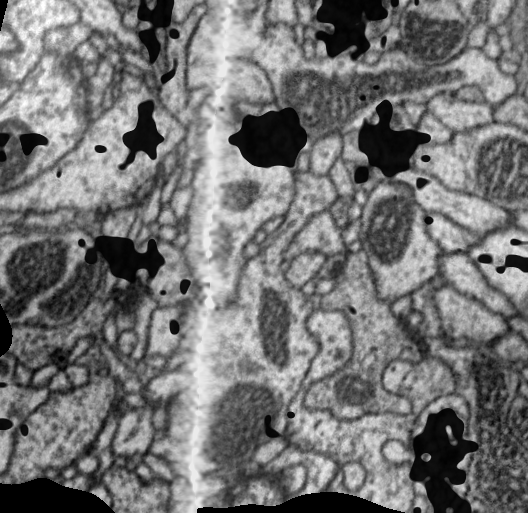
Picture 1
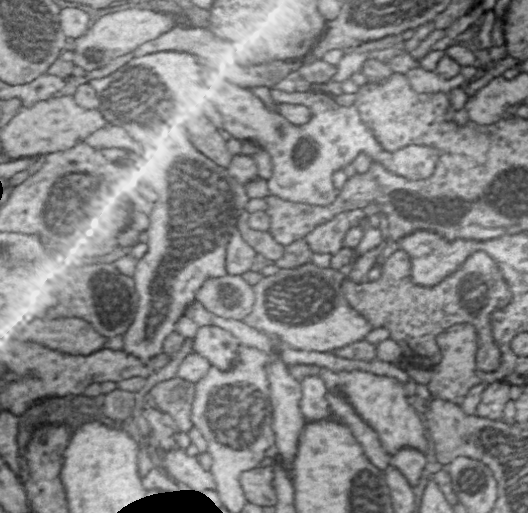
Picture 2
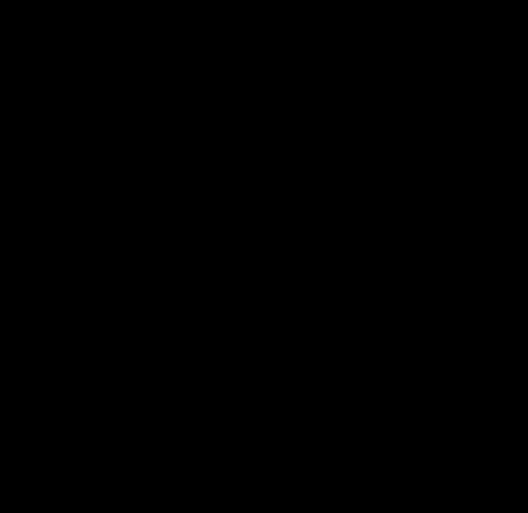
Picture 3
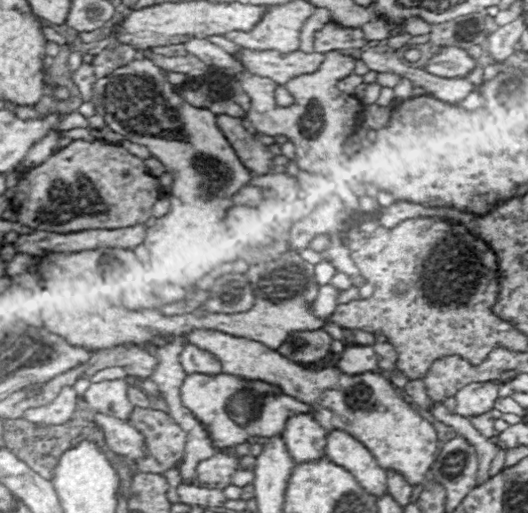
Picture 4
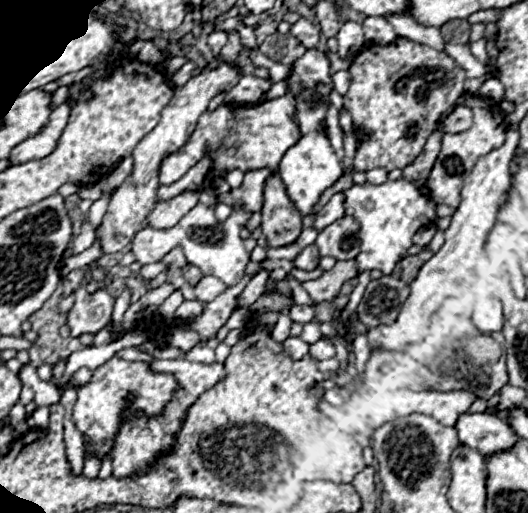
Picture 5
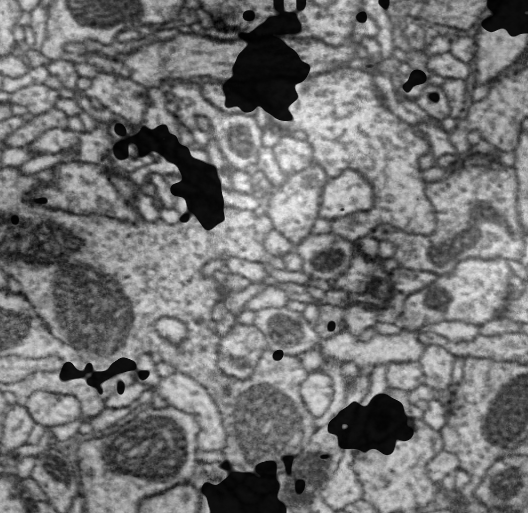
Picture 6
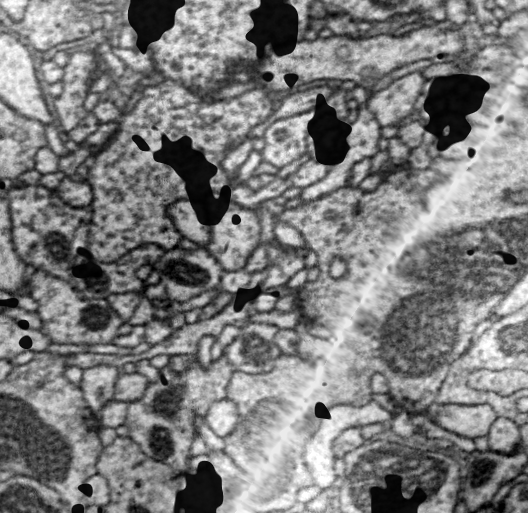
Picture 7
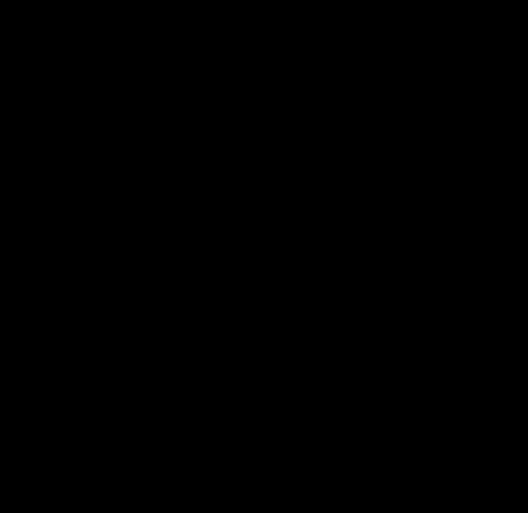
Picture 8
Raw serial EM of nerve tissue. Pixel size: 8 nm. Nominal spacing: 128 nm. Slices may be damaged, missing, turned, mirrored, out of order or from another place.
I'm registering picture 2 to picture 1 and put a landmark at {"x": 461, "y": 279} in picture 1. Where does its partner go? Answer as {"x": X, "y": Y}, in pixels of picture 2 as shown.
{"x": 347, "y": 385}

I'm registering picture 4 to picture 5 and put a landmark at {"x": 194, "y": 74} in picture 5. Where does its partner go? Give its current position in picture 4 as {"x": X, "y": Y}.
{"x": 188, "y": 3}

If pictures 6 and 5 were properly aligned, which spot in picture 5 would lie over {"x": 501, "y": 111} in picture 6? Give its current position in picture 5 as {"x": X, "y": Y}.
{"x": 330, "y": 5}

